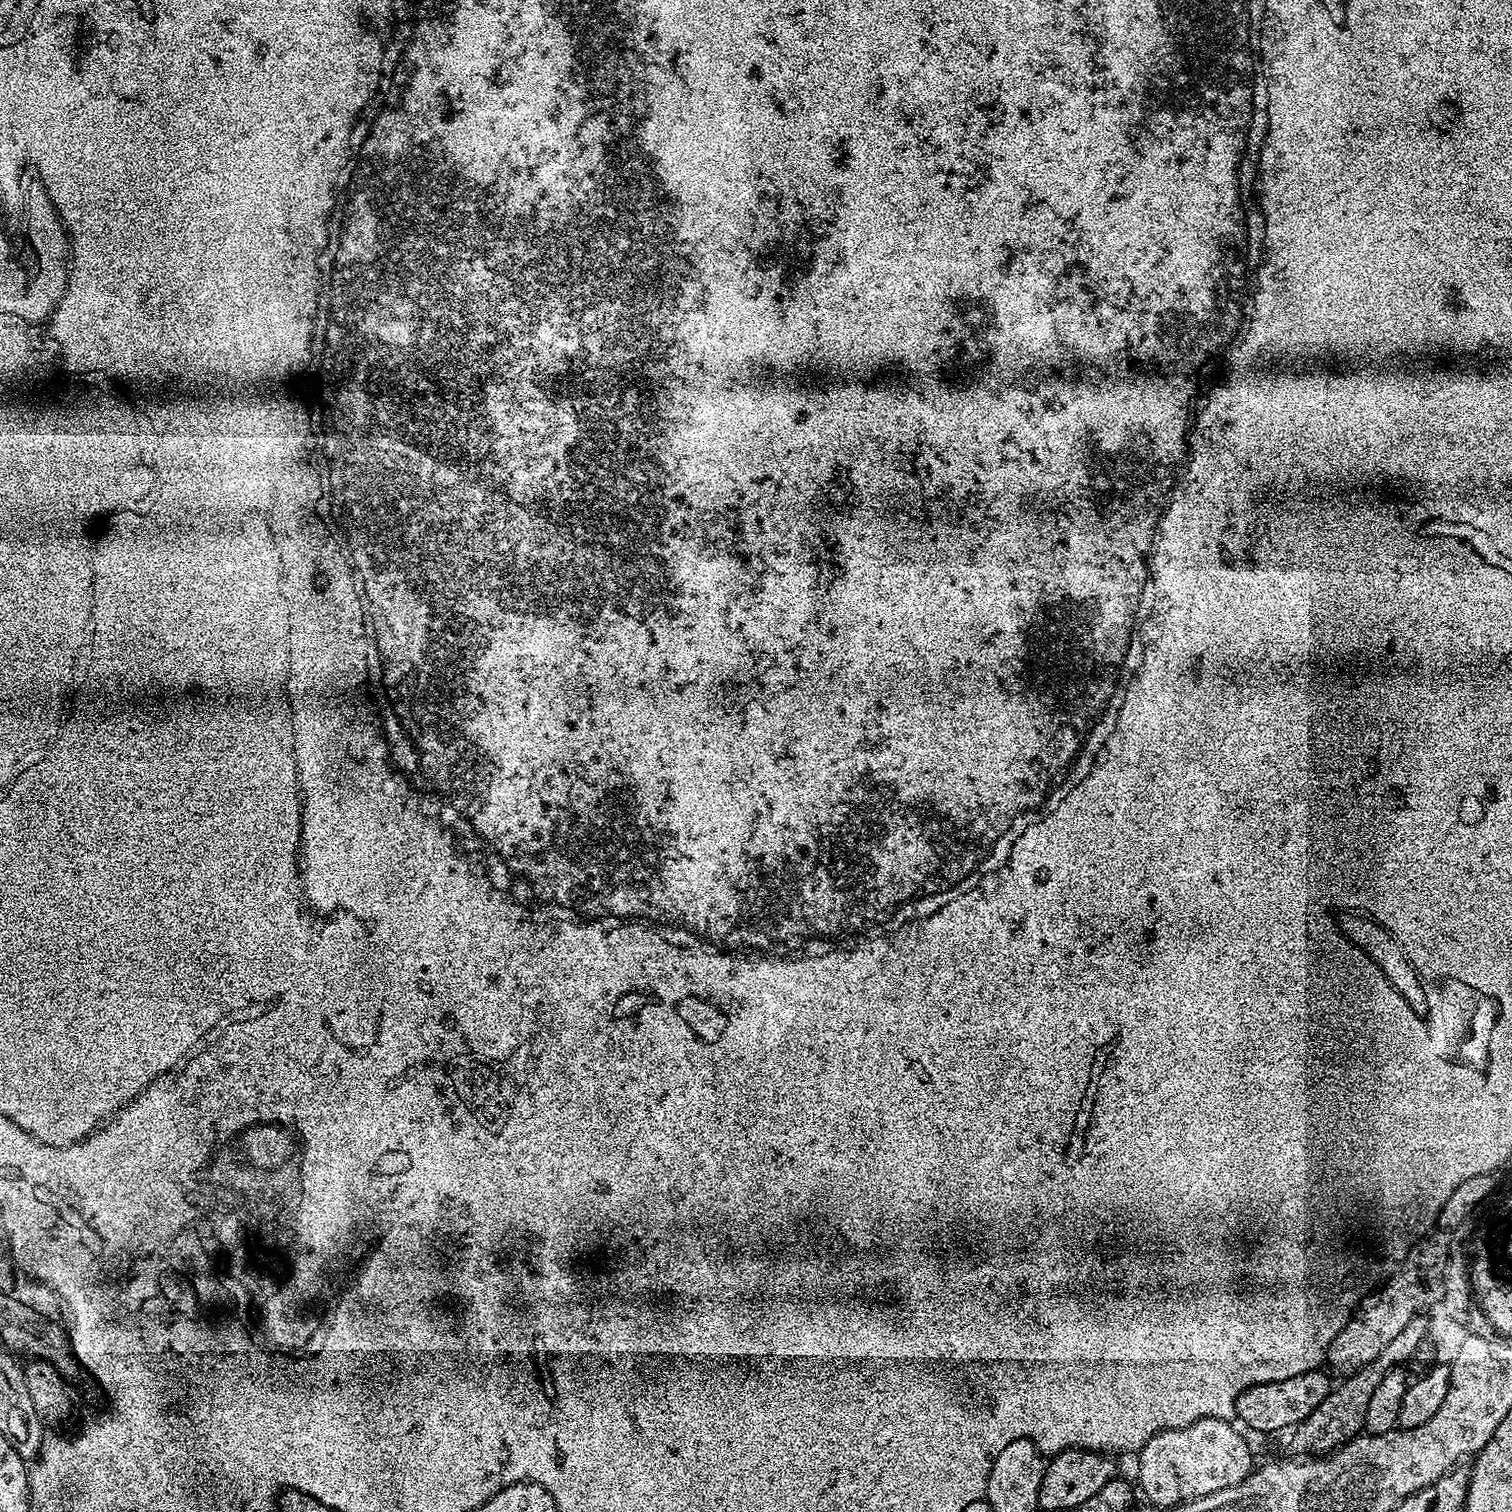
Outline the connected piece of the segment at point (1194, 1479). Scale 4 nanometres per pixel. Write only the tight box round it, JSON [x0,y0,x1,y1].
[1138,1417,1256,1510]

